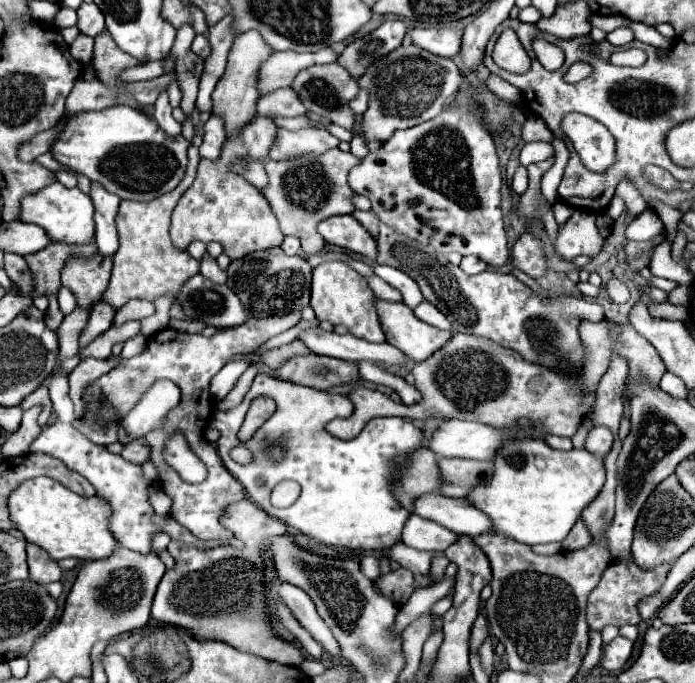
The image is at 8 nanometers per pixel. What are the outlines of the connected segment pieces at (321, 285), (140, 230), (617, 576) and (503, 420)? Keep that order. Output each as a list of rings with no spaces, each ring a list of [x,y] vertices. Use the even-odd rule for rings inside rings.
[[[323,263],[313,269],[313,285],[311,285],[311,307],[317,319],[329,321],[333,325],[343,325],[351,335],[361,337],[371,343],[385,341],[385,333],[381,329],[377,311],[375,311],[375,293],[367,285],[367,281],[351,269],[347,263]]]
[[[189,147],[189,167],[185,173],[185,179],[169,193],[149,201],[149,203],[137,203],[137,201],[123,201],[119,205],[117,213],[117,231],[119,231],[119,251],[115,253],[115,263],[111,271],[111,281],[101,295],[99,301],[111,305],[113,309],[121,309],[131,299],[147,299],[155,301],[163,295],[171,295],[173,301],[177,301],[181,287],[199,273],[199,261],[193,259],[189,253],[181,253],[173,247],[169,239],[169,225],[171,225],[171,213],[179,201],[179,197],[185,193],[185,189],[195,181],[197,165],[201,161],[199,147]]]
[[[635,561],[629,563],[609,563],[609,567],[603,571],[599,585],[591,591],[587,601],[587,623],[591,629],[601,631],[605,625],[639,625],[641,617],[637,615],[637,603],[643,597],[649,597],[659,591],[661,583],[665,581],[665,575],[669,573],[673,563],[665,563],[665,567],[659,567],[657,571],[641,571],[641,567],[635,565]]]
[[[581,323],[579,333],[587,347],[587,361],[577,377],[557,375],[555,371],[537,367],[535,363],[525,363],[515,351],[503,349],[497,343],[467,335],[455,333],[437,355],[429,357],[421,365],[421,393],[423,401],[417,405],[397,405],[387,395],[375,389],[357,387],[349,393],[349,399],[357,411],[359,425],[365,425],[373,417],[437,417],[437,419],[469,419],[481,421],[493,427],[511,427],[517,419],[527,417],[537,423],[537,429],[551,435],[573,437],[579,429],[581,415],[585,407],[593,403],[593,389],[601,381],[609,367],[609,359],[617,349],[629,361],[629,377],[627,383],[645,377],[649,383],[659,385],[665,369],[657,349],[637,331],[633,331],[631,323],[613,323],[613,331],[617,331],[619,343],[615,345],[615,337],[611,337],[611,323]]]

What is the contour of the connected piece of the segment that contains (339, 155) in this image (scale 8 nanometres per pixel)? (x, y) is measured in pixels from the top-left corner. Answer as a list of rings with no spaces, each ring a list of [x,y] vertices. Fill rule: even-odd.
[[[341,149],[327,151],[321,157],[297,157],[287,161],[267,161],[265,173],[269,177],[269,187],[261,193],[269,201],[275,217],[279,219],[281,231],[285,235],[295,235],[301,239],[301,249],[307,255],[321,253],[325,247],[325,241],[319,237],[315,229],[315,219],[329,217],[329,211],[351,211],[351,197],[353,189],[347,185],[347,173],[351,167],[355,167],[359,159],[355,155],[343,153]]]

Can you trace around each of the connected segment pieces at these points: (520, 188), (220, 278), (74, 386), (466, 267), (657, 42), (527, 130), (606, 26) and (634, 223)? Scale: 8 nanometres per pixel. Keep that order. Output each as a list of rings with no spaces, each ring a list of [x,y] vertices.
[[[517,167],[515,177],[513,177],[513,191],[515,191],[517,195],[523,195],[523,191],[527,189],[527,185],[529,185],[527,169],[525,169],[525,167]]]
[[[205,253],[205,257],[201,259],[201,275],[205,275],[207,279],[211,279],[213,283],[219,283],[219,285],[225,285],[225,281],[227,281],[227,275],[219,269],[217,261],[209,253]]]
[[[109,357],[105,361],[97,361],[97,359],[85,359],[81,361],[69,375],[69,385],[71,385],[71,401],[75,405],[75,417],[81,419],[87,411],[85,411],[85,403],[81,399],[81,393],[85,389],[85,385],[91,379],[97,379],[105,373],[109,373],[121,359],[119,357]]]
[[[463,257],[461,261],[461,269],[467,273],[467,275],[475,275],[475,273],[481,273],[487,269],[487,263],[477,259],[477,257]]]
[[[631,21],[631,23],[629,23],[629,29],[633,31],[633,35],[635,35],[639,41],[643,41],[643,43],[647,43],[647,45],[661,47],[661,49],[669,49],[669,47],[673,45],[671,39],[665,39],[661,33],[657,33],[655,27],[649,27],[649,25],[645,25],[645,23],[635,23],[635,21]]]
[[[537,115],[527,117],[521,133],[523,133],[525,141],[551,141],[553,139],[553,133],[549,131],[549,127]]]
[[[591,15],[589,17],[589,23],[591,23],[591,27],[597,27],[597,29],[603,29],[605,33],[609,33],[609,31],[613,31],[613,29],[617,29],[617,27],[625,27],[625,23],[627,23],[629,19],[627,17],[621,17],[621,15],[609,15],[609,17],[601,17],[601,15]]]
[[[647,208],[631,221],[626,237],[629,241],[644,241],[655,237],[656,233],[665,233],[665,227],[656,213]]]

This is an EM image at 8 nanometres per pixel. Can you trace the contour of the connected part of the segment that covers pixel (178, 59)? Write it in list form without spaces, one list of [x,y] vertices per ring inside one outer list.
[[[189,23],[181,25],[177,29],[177,37],[175,37],[175,45],[171,49],[173,57],[175,57],[175,75],[181,79],[181,87],[183,87],[183,101],[181,101],[181,109],[187,115],[187,121],[183,123],[183,135],[185,139],[193,139],[195,129],[193,123],[189,119],[191,111],[195,109],[195,97],[197,97],[197,85],[199,85],[199,77],[203,73],[203,59],[197,57],[191,51],[191,41],[195,37],[195,31]]]

